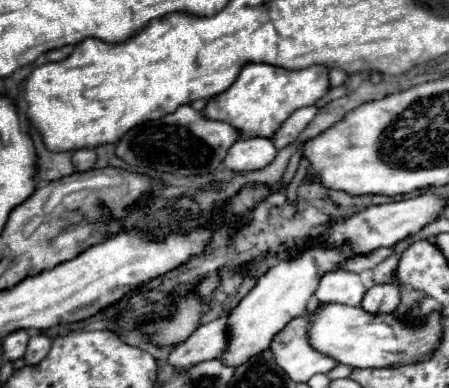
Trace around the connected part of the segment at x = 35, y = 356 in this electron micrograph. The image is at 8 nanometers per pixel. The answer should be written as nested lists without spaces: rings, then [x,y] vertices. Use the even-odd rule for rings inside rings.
[[[41,332],[31,336],[27,352],[25,352],[25,362],[27,364],[39,364],[49,354],[49,348],[51,348],[51,338],[49,336],[45,336]]]

